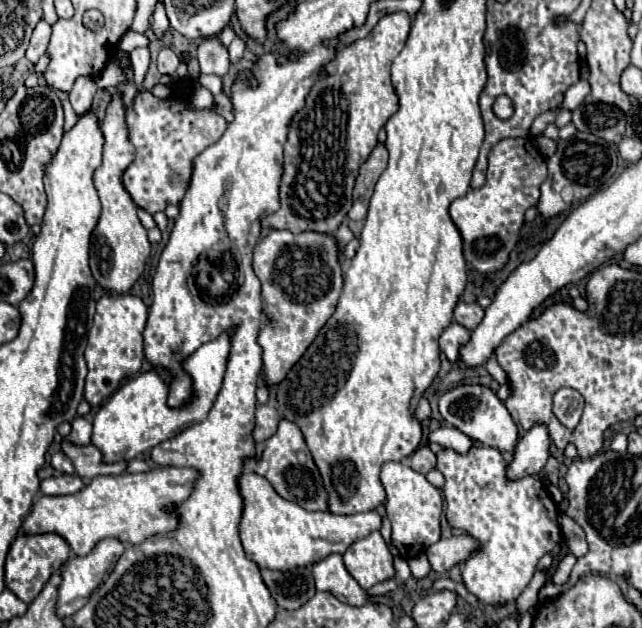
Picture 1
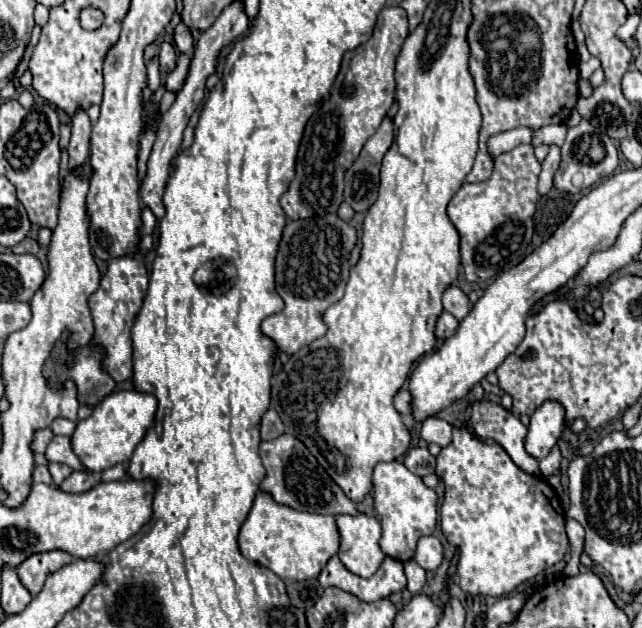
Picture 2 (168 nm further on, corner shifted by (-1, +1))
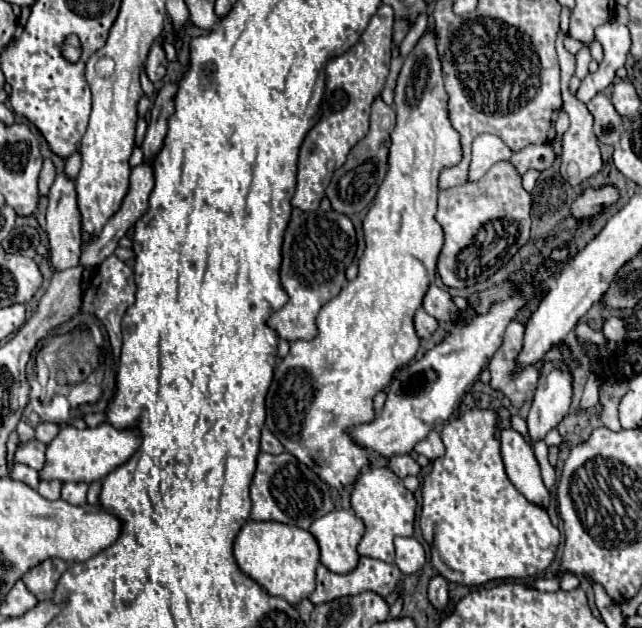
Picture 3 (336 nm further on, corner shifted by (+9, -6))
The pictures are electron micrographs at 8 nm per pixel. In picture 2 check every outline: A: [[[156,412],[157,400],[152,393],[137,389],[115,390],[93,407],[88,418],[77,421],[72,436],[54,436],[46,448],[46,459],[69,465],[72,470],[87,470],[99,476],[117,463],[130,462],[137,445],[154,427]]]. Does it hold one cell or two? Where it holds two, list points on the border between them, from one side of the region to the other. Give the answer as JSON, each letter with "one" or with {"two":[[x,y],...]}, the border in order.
{"A":{"two":[[71,436],[71,448],[86,469]]}}

